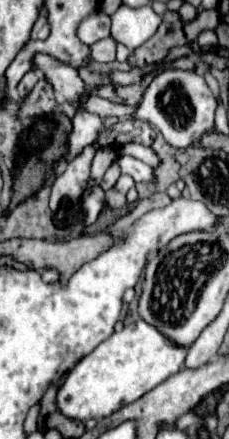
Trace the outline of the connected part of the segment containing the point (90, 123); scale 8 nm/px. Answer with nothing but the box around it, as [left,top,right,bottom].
[65,110,101,162]

